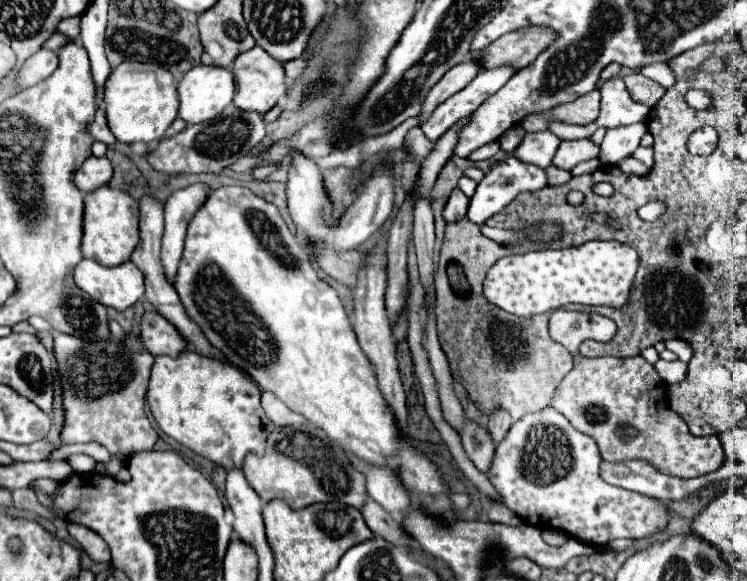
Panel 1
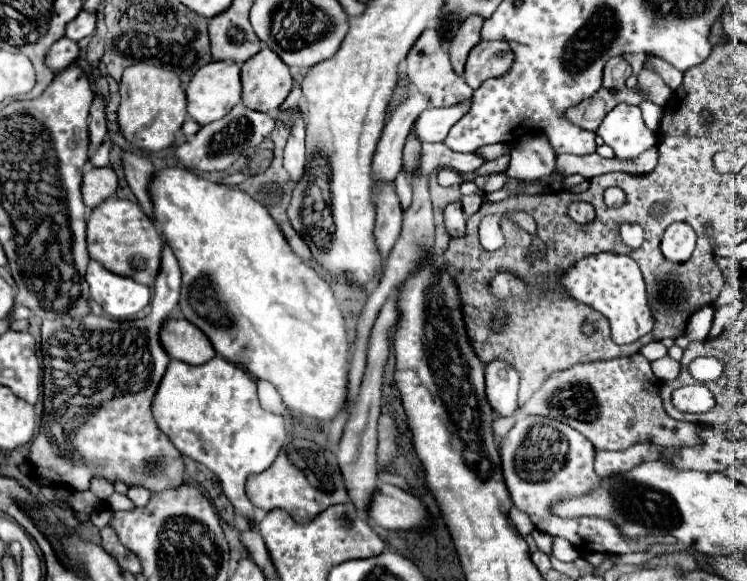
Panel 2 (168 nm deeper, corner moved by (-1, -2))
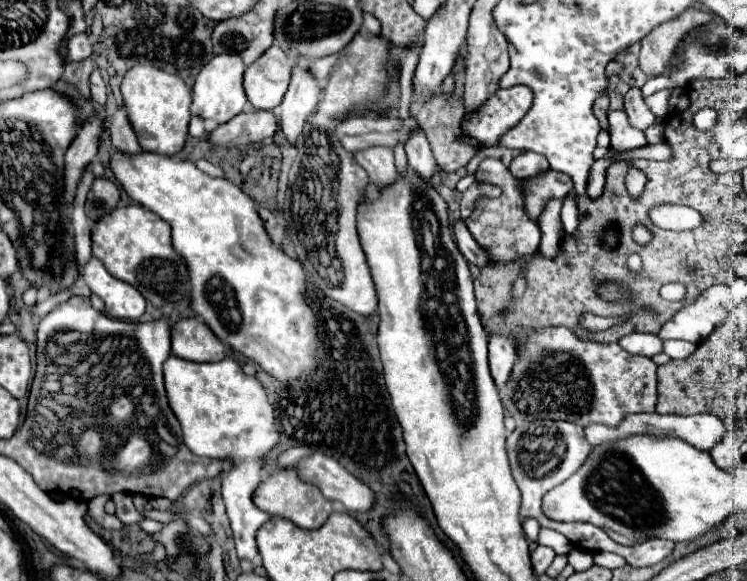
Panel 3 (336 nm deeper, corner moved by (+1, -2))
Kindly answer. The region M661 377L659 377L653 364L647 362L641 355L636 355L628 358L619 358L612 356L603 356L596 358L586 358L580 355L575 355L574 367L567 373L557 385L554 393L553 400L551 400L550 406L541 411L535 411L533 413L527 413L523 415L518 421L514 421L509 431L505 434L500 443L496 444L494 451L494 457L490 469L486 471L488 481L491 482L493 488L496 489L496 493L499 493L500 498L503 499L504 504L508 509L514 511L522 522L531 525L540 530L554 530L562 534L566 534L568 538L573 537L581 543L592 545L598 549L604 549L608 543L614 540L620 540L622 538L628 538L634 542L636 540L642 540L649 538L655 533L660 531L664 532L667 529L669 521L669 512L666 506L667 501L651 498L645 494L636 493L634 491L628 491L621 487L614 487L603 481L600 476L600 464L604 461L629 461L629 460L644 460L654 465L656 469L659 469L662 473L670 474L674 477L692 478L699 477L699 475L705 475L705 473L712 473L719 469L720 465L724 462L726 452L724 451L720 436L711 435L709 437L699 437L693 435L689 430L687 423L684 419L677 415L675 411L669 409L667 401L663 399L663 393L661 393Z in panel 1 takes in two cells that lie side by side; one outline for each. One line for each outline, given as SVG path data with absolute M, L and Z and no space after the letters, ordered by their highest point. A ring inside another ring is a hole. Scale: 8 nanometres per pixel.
M575 355L574 367L557 385L550 408L561 413L577 431L592 437L604 461L644 460L662 473L682 479L699 477L719 469L726 456L720 436L695 437L684 419L669 409L667 401L663 399L661 385L663 381L653 368L653 364L641 355L628 358L586 358Z
M548 406L514 421L502 441L496 444L490 469L486 474L506 507L514 511L522 522L536 529L566 534L568 538L573 537L600 550L614 540L628 538L634 542L660 531L664 532L670 517L667 501L609 485L600 476L601 463L602 457L594 439L577 431L561 413Z

